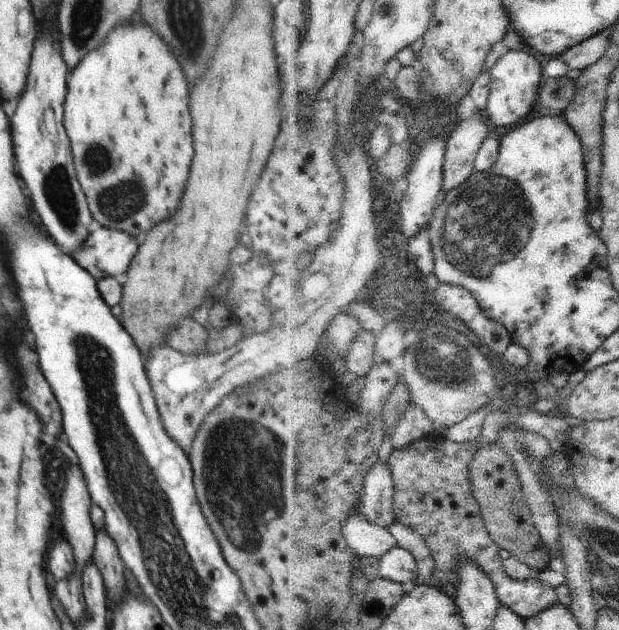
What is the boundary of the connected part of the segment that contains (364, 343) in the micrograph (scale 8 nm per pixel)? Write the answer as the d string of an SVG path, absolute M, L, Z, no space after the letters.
M366 329L361 331L361 334L355 339L347 358L350 372L368 378L372 368L376 365L378 337L378 334Z

